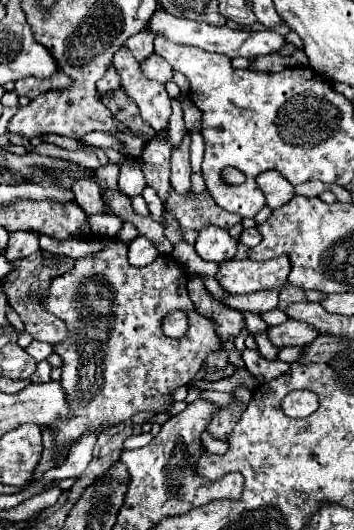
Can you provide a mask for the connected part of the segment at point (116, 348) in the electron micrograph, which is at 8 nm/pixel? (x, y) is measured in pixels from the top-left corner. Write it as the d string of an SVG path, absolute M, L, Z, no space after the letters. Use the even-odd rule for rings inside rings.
M113 242L113 246L105 246L91 256L77 258L75 266L69 272L57 276L51 282L45 308L69 326L67 340L55 344L55 352L63 358L61 386L67 394L73 418L57 420L47 426L53 436L53 446L57 454L69 452L83 434L93 430L107 430L139 412L167 412L167 408L173 406L173 390L189 384L203 368L205 358L221 348L221 338L217 338L213 318L197 314L193 302L189 300L185 270L181 270L179 264L165 254L157 256L155 262L143 268L131 266L127 262L125 242ZM171 310L185 310L189 316L189 330L179 340L167 338L161 332L161 320Z

